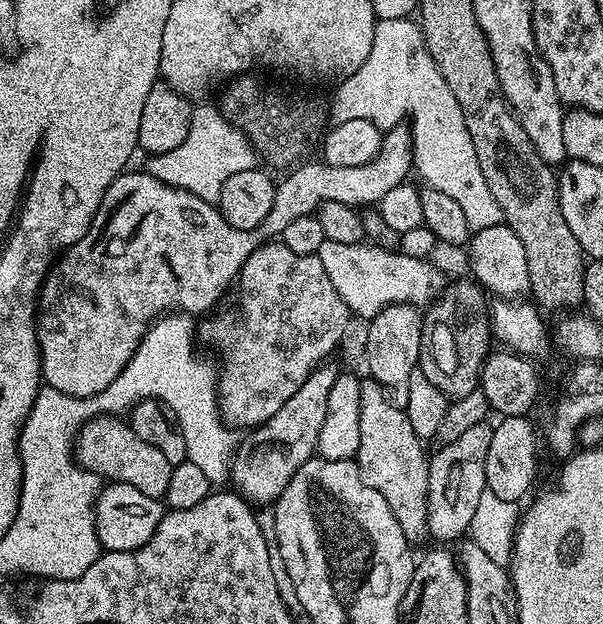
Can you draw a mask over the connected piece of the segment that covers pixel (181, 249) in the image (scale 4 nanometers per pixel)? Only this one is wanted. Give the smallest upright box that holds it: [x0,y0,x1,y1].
[35,123,414,397]

